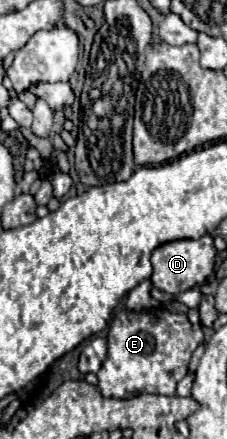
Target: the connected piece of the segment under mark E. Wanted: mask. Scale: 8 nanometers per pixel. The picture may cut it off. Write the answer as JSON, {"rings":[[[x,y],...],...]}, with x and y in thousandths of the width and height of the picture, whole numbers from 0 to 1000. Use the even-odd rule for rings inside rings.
{"rings":[[[722,702],[696,706],[529,706],[493,738],[485,738],[485,761],[476,761],[476,815],[458,820],[449,838],[432,843],[432,884],[449,902],[485,907],[564,907],[590,897],[714,897],[714,902],[758,902],[775,875],[828,852],[828,825],[846,802],[863,797],[872,784],[899,779],[899,756],[872,743],[846,743],[828,720],[811,711],[749,711]]]}

